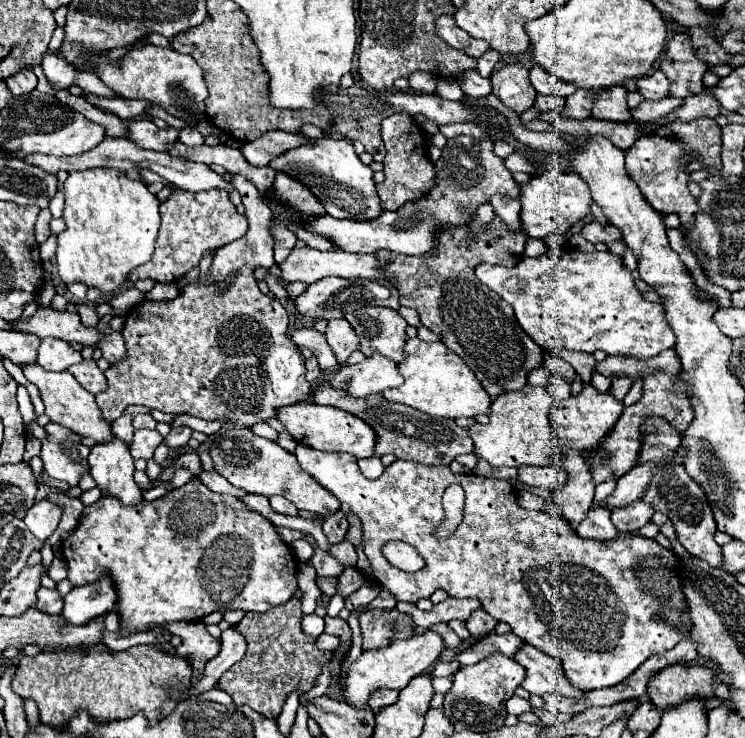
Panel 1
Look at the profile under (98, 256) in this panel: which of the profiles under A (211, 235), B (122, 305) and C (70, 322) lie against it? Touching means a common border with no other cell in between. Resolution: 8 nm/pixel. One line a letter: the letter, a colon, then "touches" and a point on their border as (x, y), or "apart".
A: touches (154, 244)
B: touches (116, 292)
C: apart

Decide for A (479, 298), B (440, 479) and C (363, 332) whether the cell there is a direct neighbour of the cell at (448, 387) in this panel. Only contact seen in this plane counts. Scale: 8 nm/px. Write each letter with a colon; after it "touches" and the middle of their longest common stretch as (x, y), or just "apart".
A: touches (469, 367)
B: apart
C: touches (404, 352)

